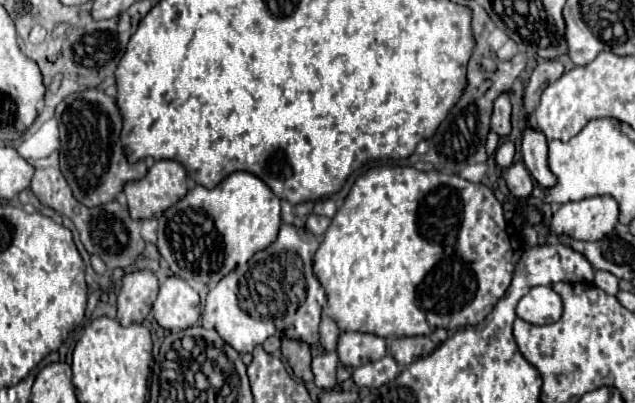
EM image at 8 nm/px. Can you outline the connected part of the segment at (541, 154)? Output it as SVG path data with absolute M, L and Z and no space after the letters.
M525 125L521 135L521 153L527 171L541 189L551 189L553 185L557 185L557 179L547 167L547 137L541 133L541 129L531 125Z

